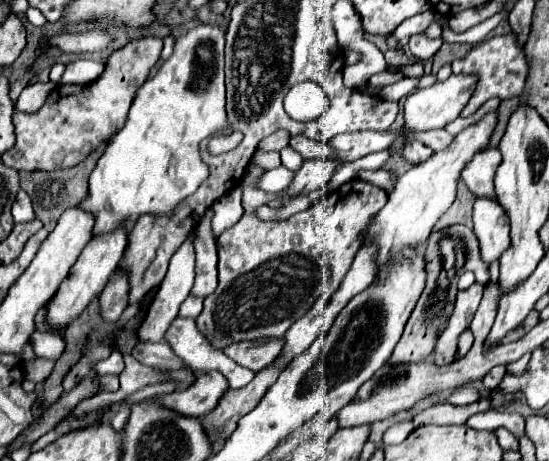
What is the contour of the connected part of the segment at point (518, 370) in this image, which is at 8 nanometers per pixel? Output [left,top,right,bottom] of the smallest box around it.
[505,354,531,376]

